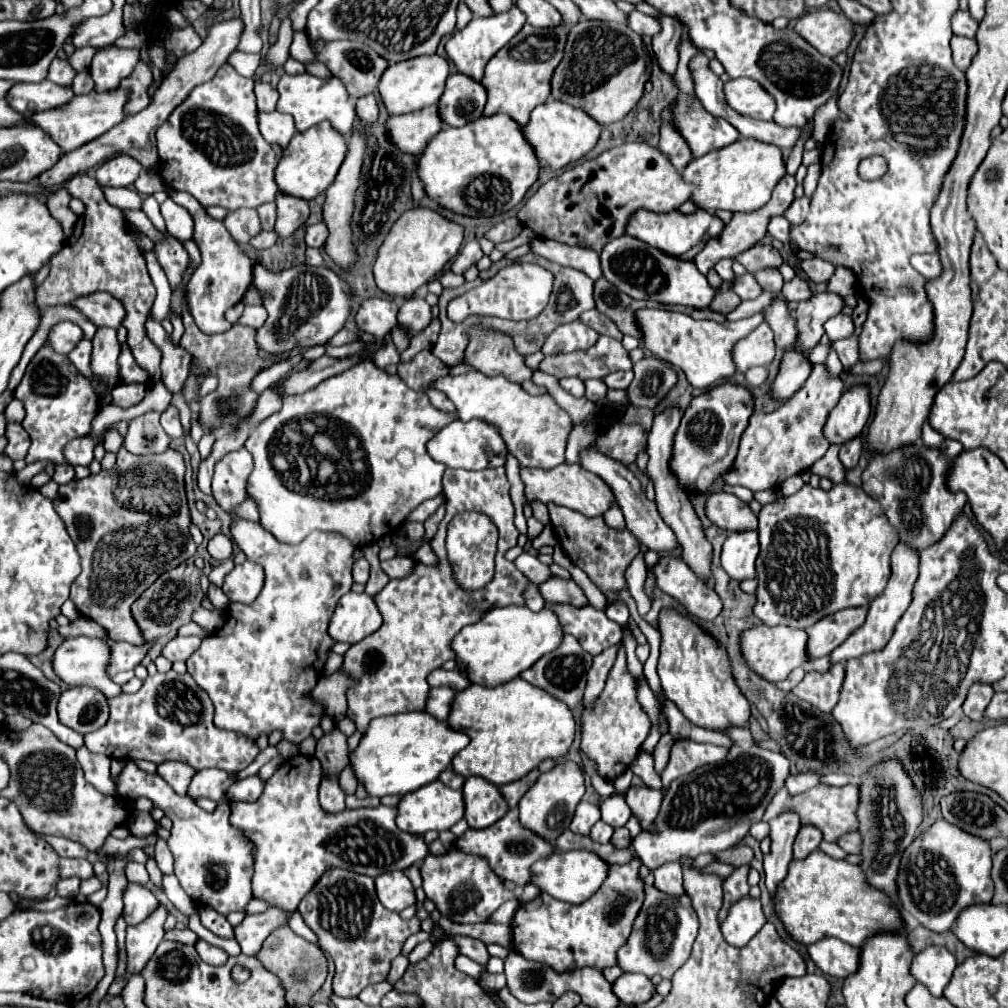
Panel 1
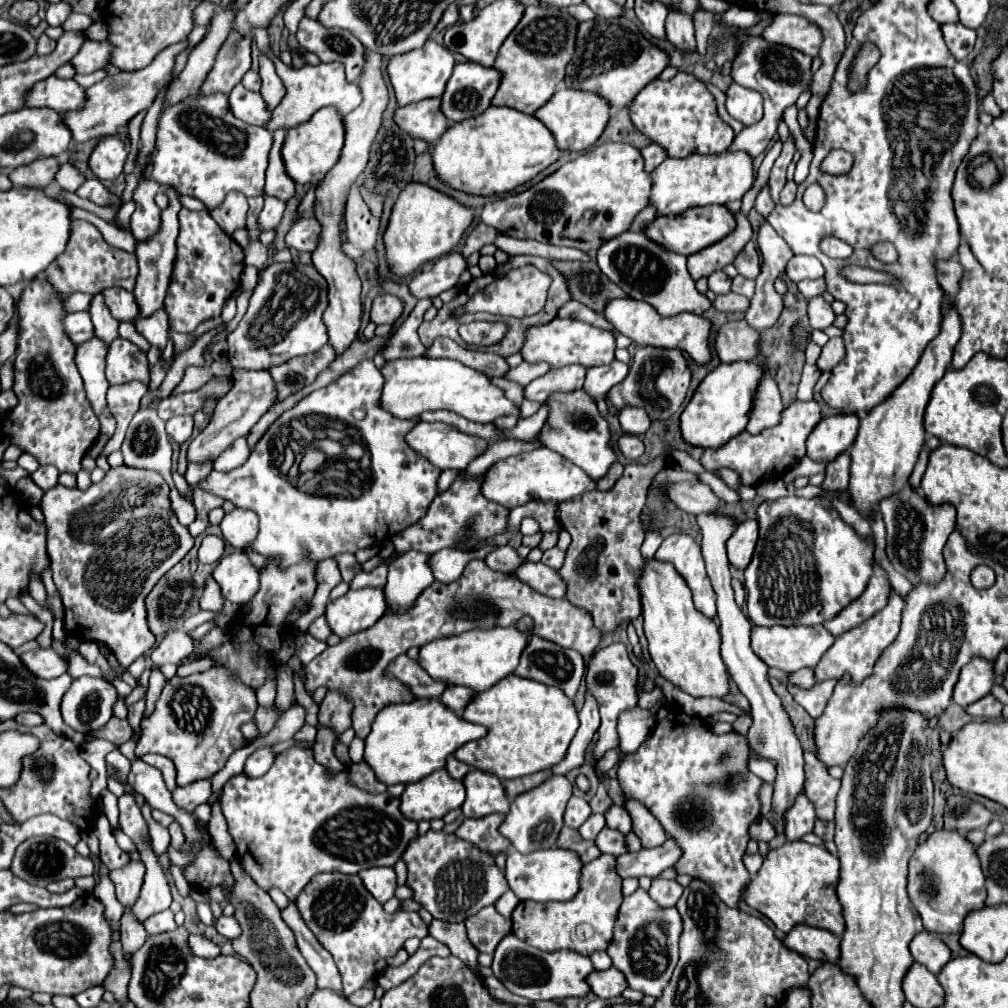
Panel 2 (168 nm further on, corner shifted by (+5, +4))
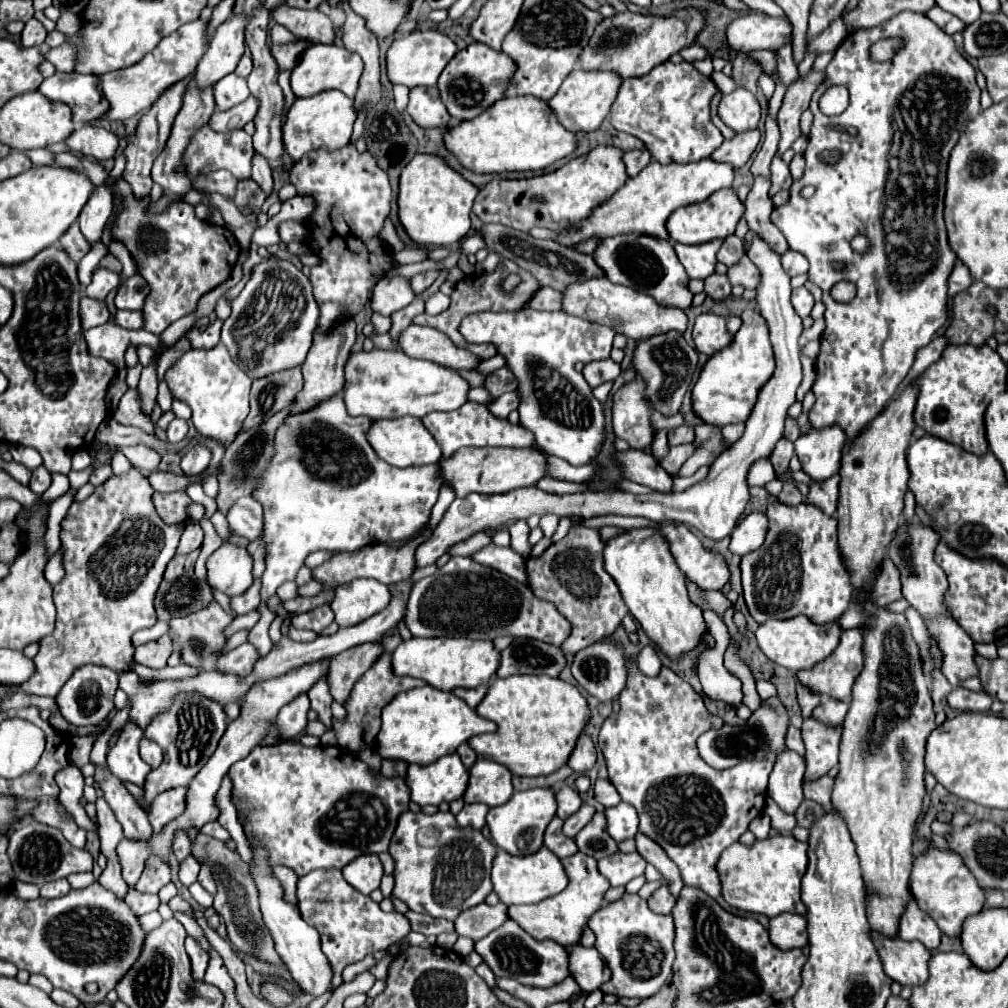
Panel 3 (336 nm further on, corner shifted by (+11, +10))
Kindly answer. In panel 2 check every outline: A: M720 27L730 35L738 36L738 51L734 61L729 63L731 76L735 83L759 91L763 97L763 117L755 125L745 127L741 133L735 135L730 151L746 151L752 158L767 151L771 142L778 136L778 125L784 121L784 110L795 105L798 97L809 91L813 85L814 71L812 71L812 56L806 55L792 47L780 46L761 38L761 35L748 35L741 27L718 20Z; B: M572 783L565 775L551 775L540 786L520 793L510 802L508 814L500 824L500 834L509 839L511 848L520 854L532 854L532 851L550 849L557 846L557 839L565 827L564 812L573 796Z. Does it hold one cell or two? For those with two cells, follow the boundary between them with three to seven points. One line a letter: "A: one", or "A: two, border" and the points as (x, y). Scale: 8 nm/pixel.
A: one
B: one

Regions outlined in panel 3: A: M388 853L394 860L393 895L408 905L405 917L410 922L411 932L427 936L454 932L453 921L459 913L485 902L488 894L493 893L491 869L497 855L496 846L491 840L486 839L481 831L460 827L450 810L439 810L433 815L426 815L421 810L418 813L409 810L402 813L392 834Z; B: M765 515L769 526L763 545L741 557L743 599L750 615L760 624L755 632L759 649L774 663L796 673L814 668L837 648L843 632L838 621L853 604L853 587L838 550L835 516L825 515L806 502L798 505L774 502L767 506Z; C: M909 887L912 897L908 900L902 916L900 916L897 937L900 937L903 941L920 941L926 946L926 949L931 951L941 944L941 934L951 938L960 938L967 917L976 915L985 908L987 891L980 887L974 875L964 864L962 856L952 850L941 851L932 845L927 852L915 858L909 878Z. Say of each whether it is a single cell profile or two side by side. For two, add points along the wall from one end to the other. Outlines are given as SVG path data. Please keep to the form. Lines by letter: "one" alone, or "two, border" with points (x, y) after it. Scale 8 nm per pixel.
A: two, border (408, 910), (423, 912), (452, 921)
B: two, border (837, 622), (814, 623), (807, 616), (798, 614), (782, 619), (768, 618), (760, 624)
C: two, border (912, 897), (935, 922), (941, 933)

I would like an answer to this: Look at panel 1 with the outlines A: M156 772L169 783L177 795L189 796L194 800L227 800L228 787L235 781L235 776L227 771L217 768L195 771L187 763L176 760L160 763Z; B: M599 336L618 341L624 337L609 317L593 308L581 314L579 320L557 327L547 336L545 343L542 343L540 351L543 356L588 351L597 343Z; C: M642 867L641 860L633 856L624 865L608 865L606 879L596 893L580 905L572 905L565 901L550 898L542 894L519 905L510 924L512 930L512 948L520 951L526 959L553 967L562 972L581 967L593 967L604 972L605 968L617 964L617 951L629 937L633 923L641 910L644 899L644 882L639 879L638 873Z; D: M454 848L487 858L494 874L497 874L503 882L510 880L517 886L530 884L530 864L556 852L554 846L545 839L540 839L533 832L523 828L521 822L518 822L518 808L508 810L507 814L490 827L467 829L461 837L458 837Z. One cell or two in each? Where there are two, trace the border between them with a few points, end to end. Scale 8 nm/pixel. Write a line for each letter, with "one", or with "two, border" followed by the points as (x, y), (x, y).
A: two, border (196, 771), (189, 779), (186, 795)
B: two, border (577, 320), (588, 324), (600, 335)
C: one
D: one

